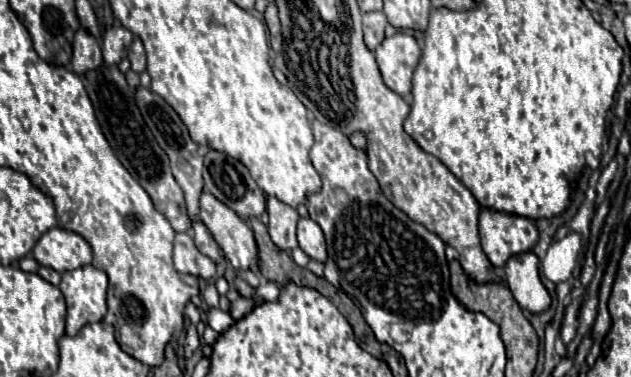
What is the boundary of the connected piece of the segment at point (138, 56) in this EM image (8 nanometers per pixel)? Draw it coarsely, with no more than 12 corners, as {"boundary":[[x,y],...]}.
{"boundary":[[133,40],[127,58],[135,72],[145,70],[143,42]]}

